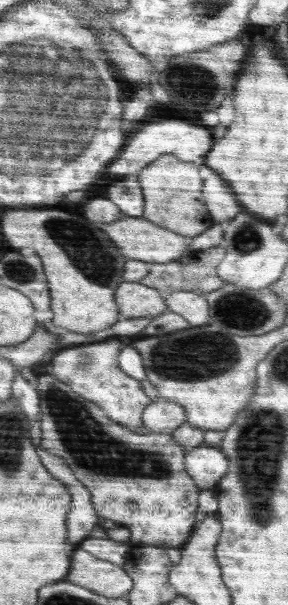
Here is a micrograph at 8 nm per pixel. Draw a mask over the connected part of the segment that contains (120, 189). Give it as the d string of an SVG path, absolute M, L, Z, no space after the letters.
M125 177L107 189L106 197L128 217L143 217L145 213L145 192L138 177Z

